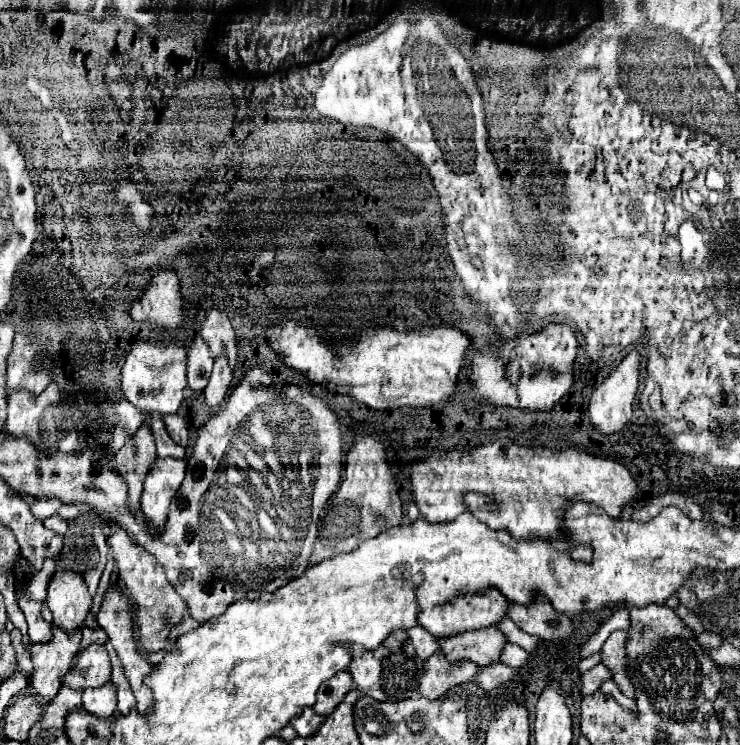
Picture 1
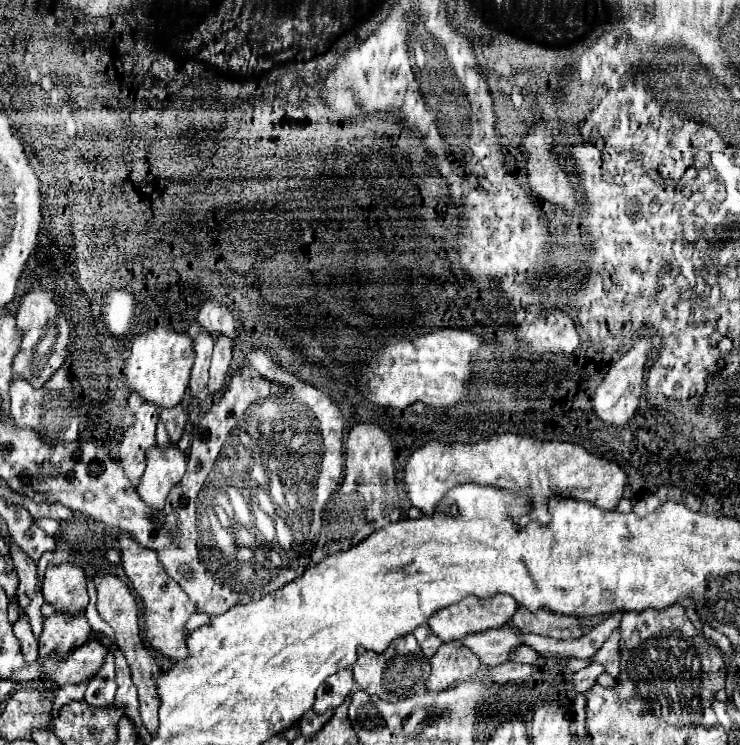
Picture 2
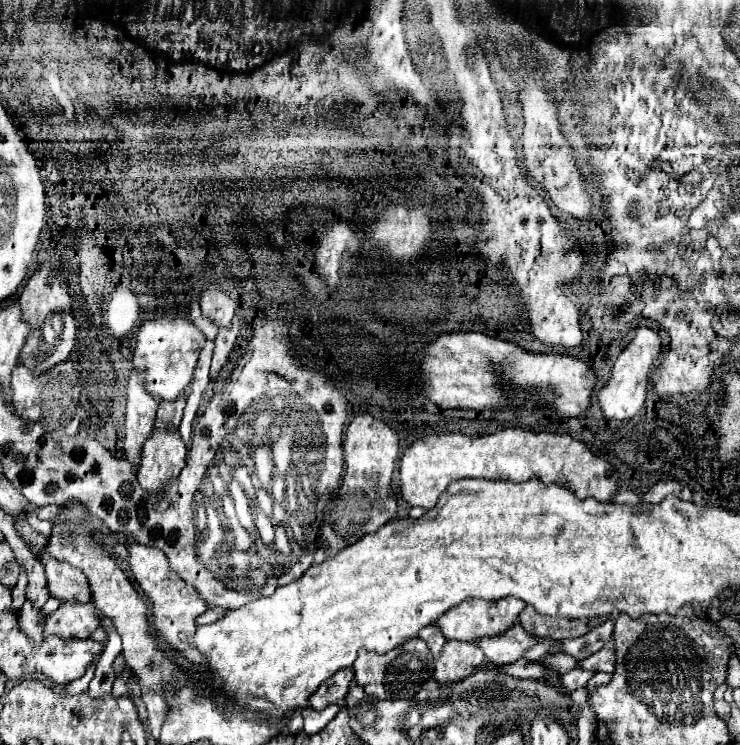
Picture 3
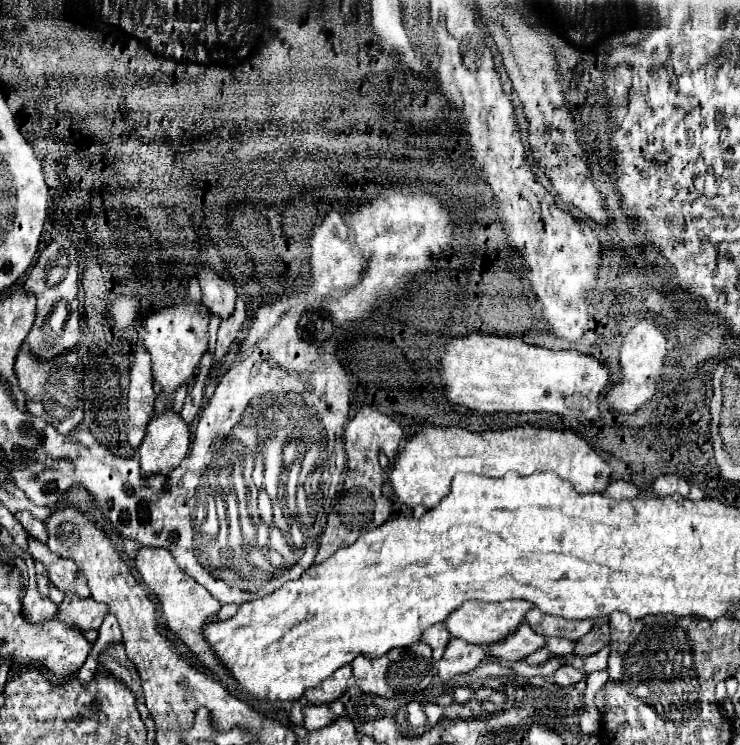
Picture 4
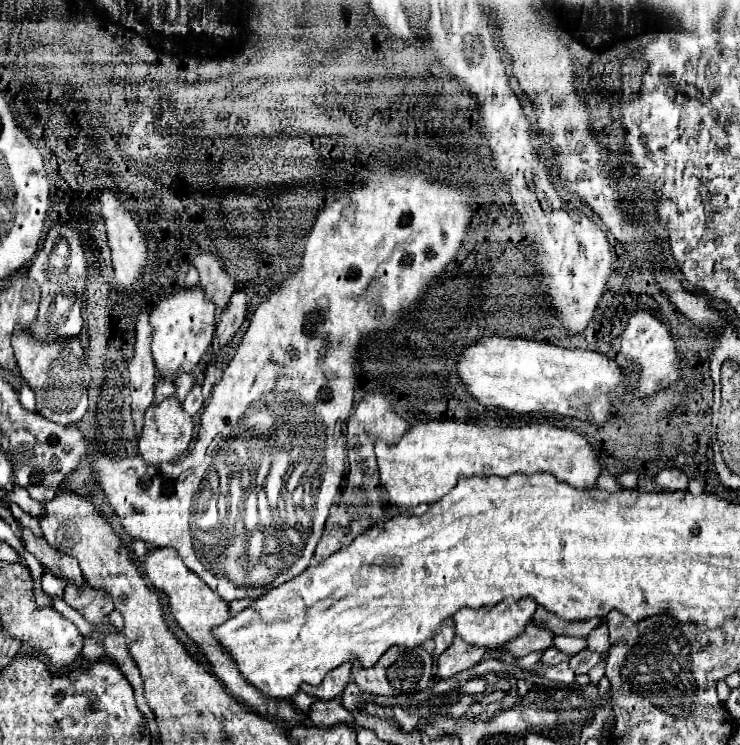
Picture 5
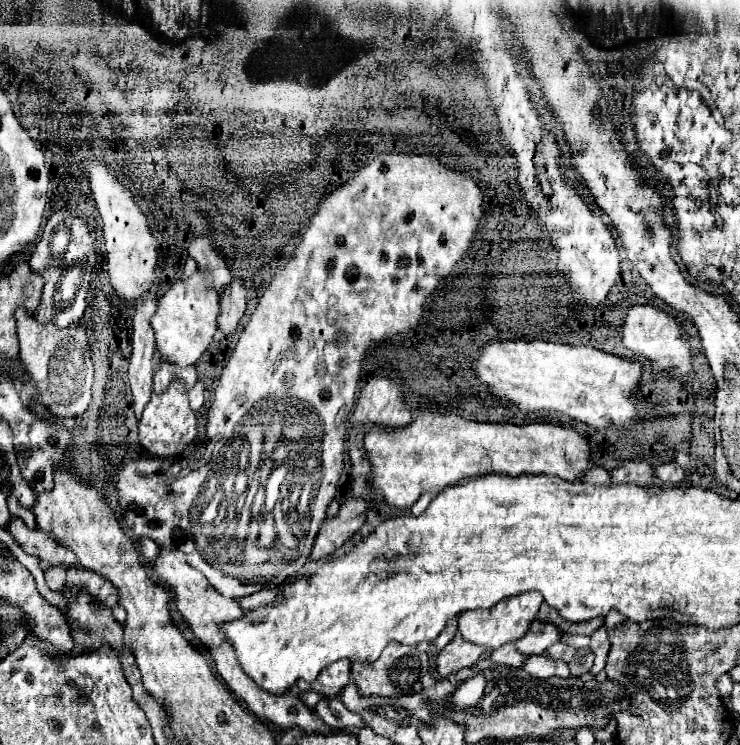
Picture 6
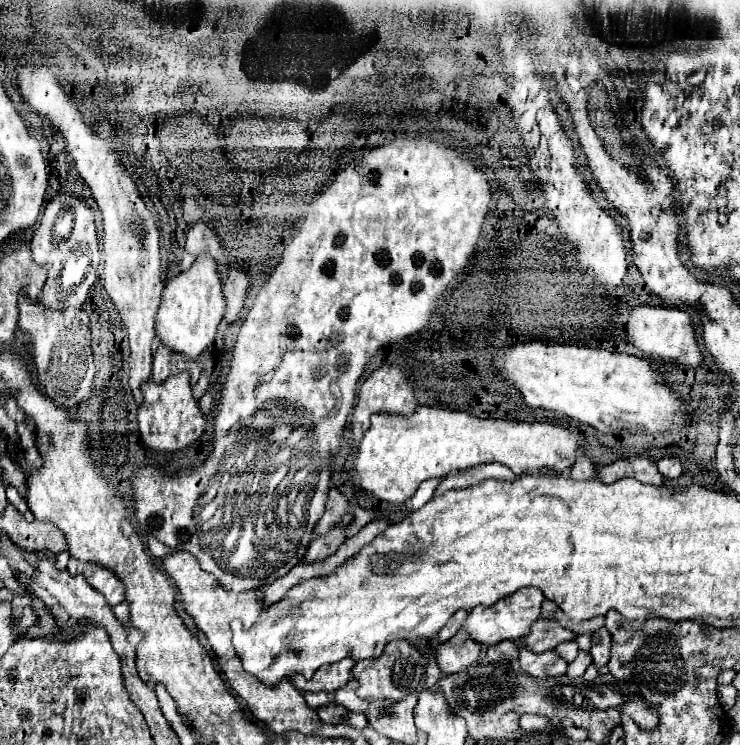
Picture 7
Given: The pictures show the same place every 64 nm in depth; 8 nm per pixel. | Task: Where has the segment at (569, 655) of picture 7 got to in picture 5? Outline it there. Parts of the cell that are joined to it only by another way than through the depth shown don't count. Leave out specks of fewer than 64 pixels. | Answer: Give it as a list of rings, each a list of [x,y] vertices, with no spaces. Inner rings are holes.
[[[548,648],[544,652],[544,656],[542,656],[542,662],[546,662],[548,666],[556,666],[556,664],[568,662],[568,660],[570,660],[570,656],[564,654],[564,652],[560,652],[560,650],[556,650],[556,648]]]

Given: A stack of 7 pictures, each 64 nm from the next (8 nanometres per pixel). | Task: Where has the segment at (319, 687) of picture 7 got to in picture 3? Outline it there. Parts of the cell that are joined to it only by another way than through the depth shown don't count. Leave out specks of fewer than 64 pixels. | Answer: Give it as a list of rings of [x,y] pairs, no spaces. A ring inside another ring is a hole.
[[[344,668],[340,672],[336,672],[334,676],[330,676],[328,680],[324,680],[320,684],[320,688],[312,694],[312,700],[310,700],[310,706],[314,710],[322,710],[326,708],[328,704],[340,704],[348,690],[350,690],[350,684],[354,680],[354,672],[350,668]]]

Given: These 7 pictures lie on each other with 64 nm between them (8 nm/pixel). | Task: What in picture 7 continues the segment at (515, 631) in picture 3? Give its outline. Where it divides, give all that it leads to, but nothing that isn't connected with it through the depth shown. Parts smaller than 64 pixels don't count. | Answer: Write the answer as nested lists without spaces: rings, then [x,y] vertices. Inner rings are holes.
[[[538,618],[532,624],[532,628],[530,628],[530,634],[526,638],[522,638],[522,644],[528,650],[540,654],[540,652],[556,648],[560,642],[568,642],[568,640],[574,640],[574,638],[576,638],[574,632],[562,628],[554,620],[542,620],[542,618]]]

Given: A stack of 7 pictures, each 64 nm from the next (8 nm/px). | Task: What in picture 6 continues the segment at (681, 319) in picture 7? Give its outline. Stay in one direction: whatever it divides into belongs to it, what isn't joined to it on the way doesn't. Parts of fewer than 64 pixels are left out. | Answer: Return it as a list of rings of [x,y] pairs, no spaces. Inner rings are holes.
[[[632,306],[628,316],[626,316],[626,324],[624,324],[624,332],[622,332],[622,344],[630,352],[644,356],[650,362],[652,370],[656,370],[656,372],[668,372],[670,376],[680,378],[692,370],[690,344],[688,344],[688,340],[684,340],[684,328],[680,326],[680,322],[674,316],[664,314],[658,308]]]

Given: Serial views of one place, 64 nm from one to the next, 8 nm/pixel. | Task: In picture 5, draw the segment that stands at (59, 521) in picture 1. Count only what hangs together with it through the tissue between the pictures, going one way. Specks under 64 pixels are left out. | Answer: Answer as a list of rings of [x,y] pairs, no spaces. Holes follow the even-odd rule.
[[[10,506],[10,510],[14,512],[14,518],[24,526],[24,528],[28,528],[28,530],[32,530],[36,536],[42,536],[42,530],[40,530],[40,520],[38,518],[34,518],[34,516],[30,516],[30,514],[26,514],[26,512],[22,512],[20,508],[16,508],[16,506]]]

